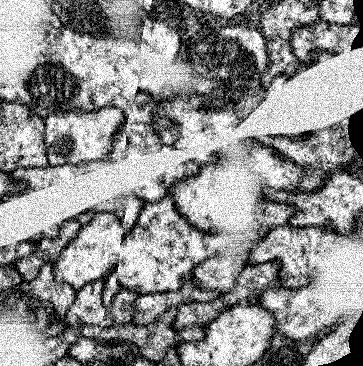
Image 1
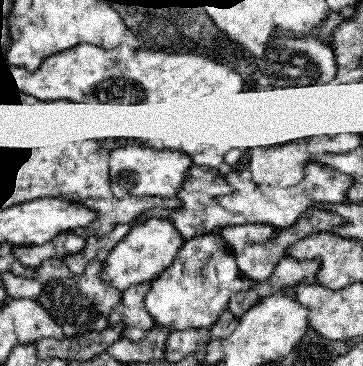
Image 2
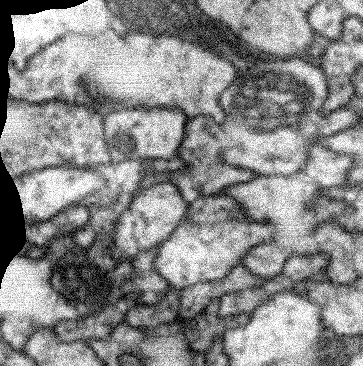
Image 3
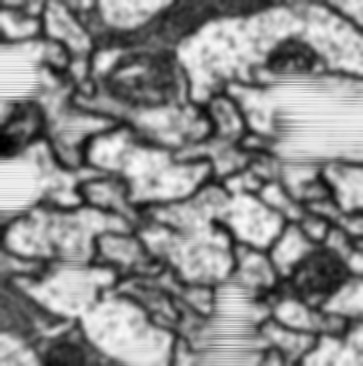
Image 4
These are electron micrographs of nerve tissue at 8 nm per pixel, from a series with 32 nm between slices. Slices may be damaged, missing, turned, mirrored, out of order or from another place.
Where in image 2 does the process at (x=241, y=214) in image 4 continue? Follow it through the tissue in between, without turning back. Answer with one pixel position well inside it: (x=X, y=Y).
(x=150, y=248)

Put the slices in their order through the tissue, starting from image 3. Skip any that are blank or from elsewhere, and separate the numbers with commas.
3, 2, 1, 4

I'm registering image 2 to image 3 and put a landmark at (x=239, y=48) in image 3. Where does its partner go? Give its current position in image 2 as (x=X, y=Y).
(x=250, y=63)

